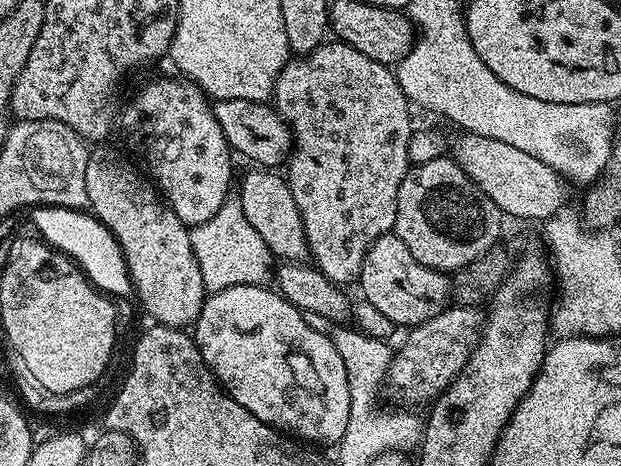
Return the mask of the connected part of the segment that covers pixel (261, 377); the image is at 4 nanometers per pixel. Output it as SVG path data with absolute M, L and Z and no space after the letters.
M234 285L228 289L223 289L220 293L210 294L204 300L201 311L199 312L199 318L195 320L193 336L195 346L201 351L203 361L206 363L208 369L215 374L215 380L223 386L223 389L234 401L241 403L241 407L245 407L245 411L249 411L249 415L257 415L257 419L261 419L261 423L279 430L284 435L290 435L300 442L314 443L316 446L338 446L339 440L345 435L345 431L349 427L349 407L351 406L349 379L345 371L345 363L341 363L341 355L337 355L337 347L334 340L326 333L313 331L313 328L309 327L308 323L305 323L303 310L298 309L293 303L289 303L283 297L282 293L276 291L274 288L261 285Z

